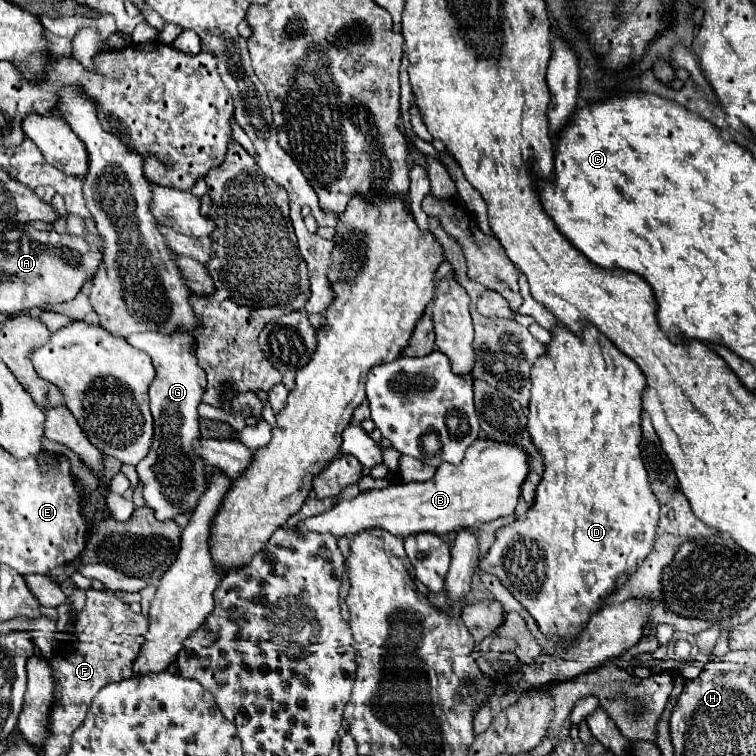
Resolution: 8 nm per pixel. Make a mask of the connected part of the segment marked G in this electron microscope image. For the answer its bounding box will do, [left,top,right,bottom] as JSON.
[127,332,207,520]

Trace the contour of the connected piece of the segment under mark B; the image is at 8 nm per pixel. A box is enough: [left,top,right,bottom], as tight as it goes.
[295,440,529,538]

